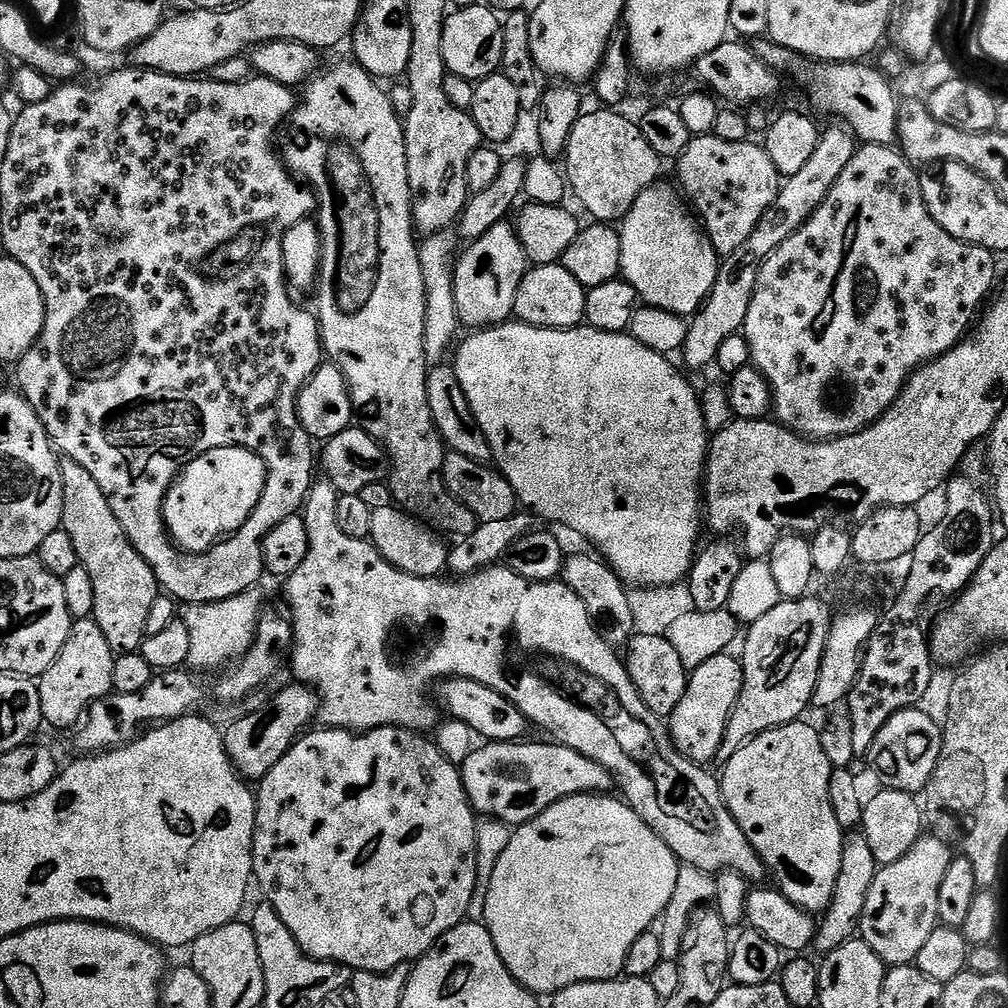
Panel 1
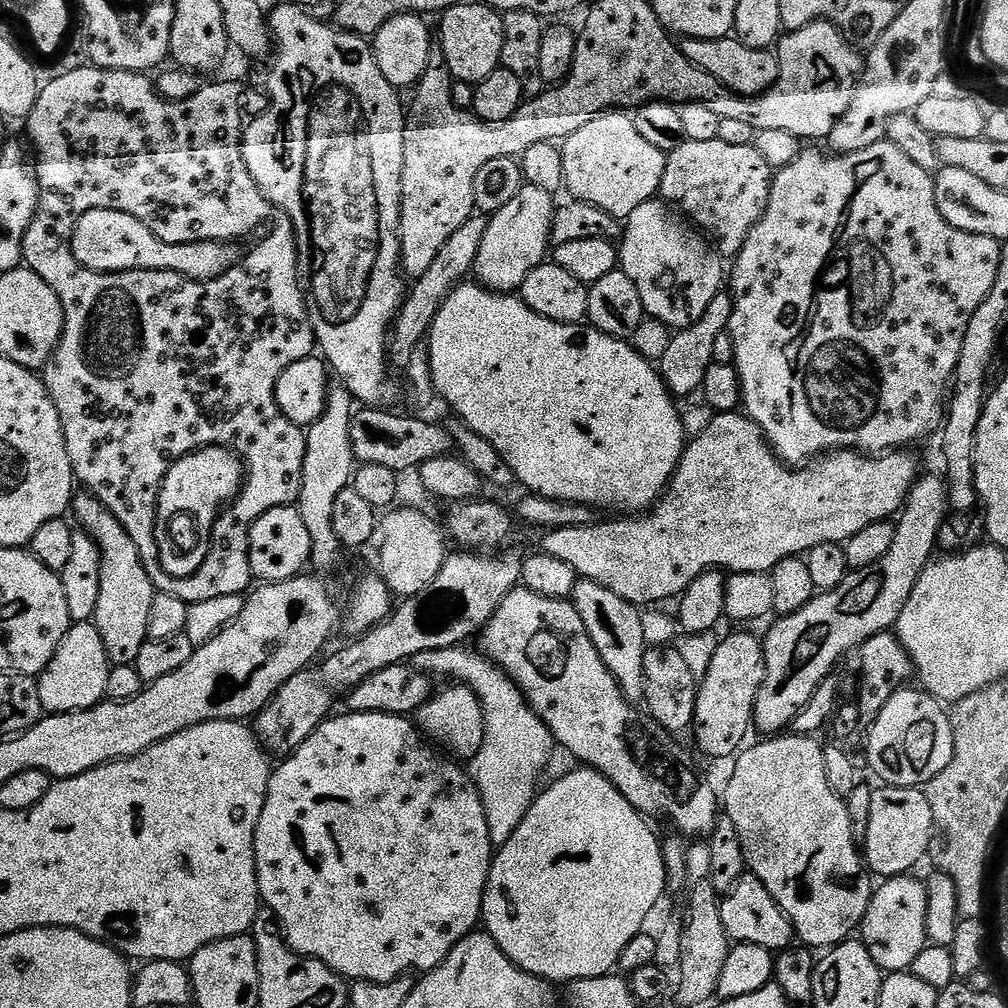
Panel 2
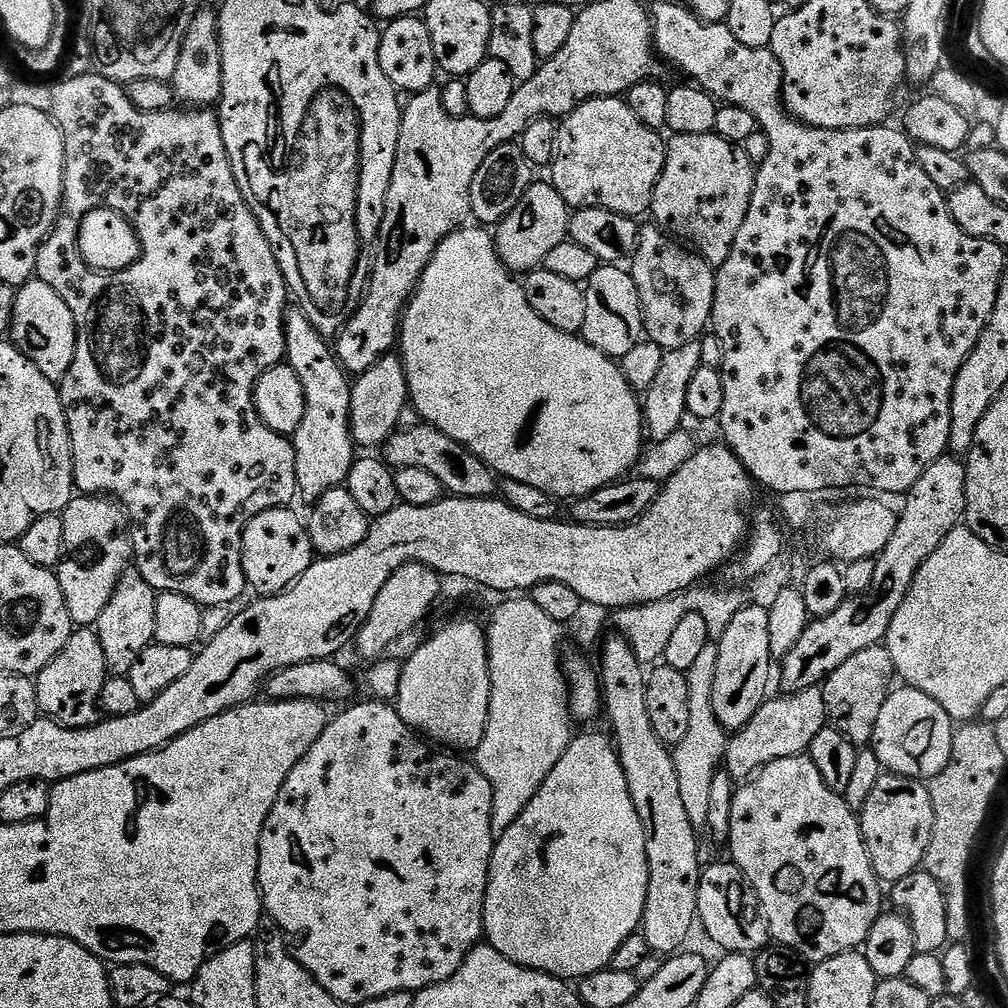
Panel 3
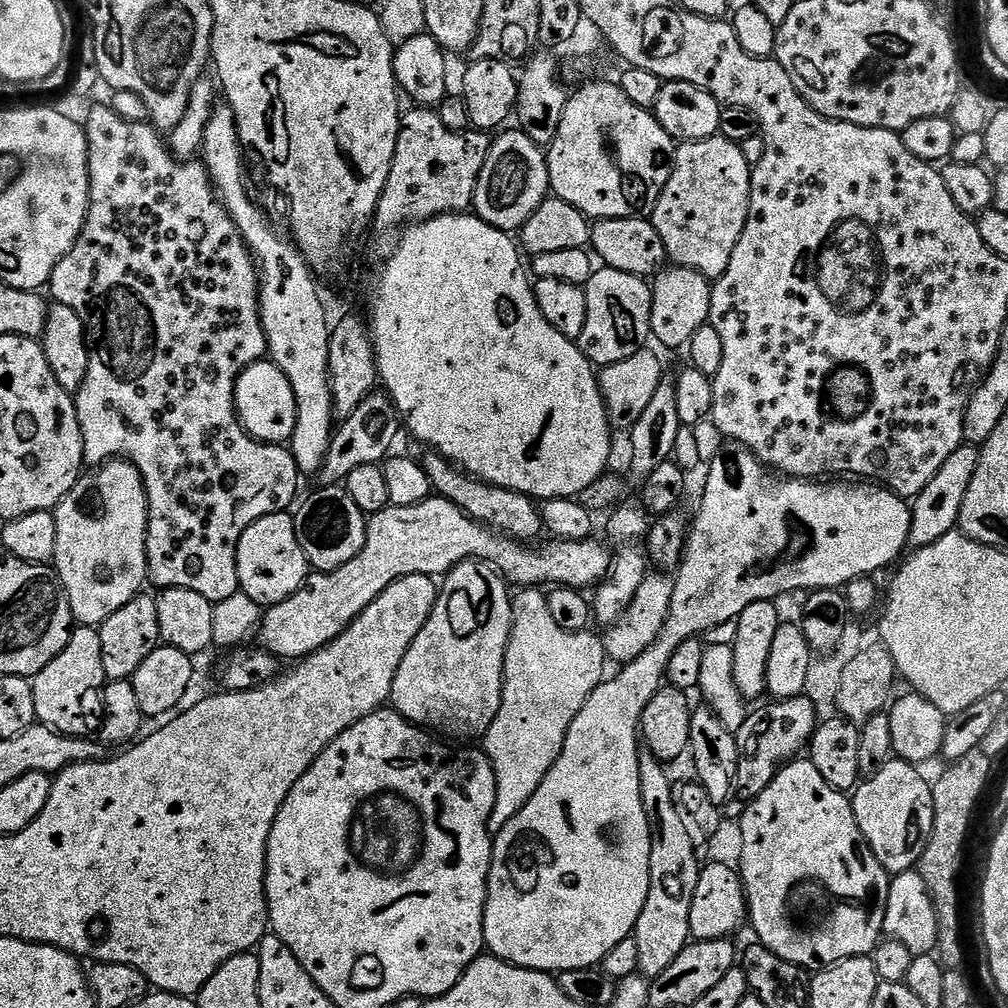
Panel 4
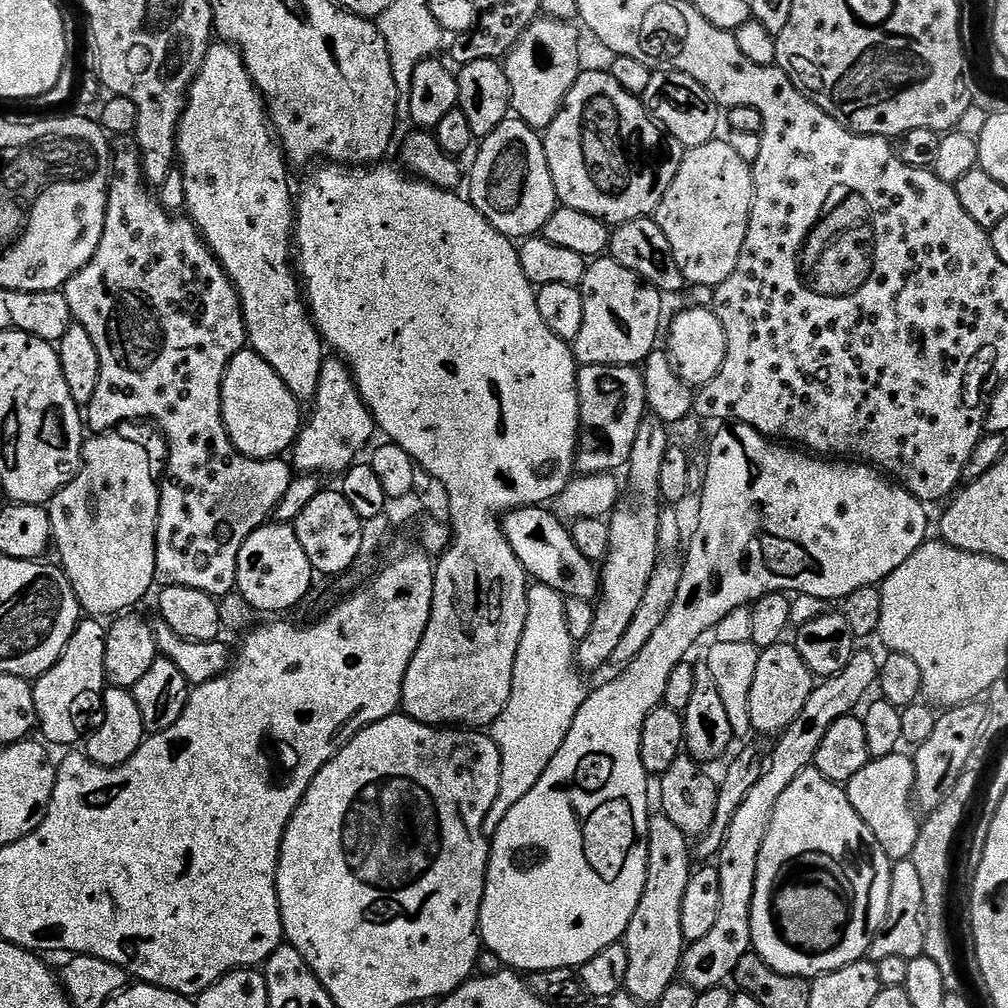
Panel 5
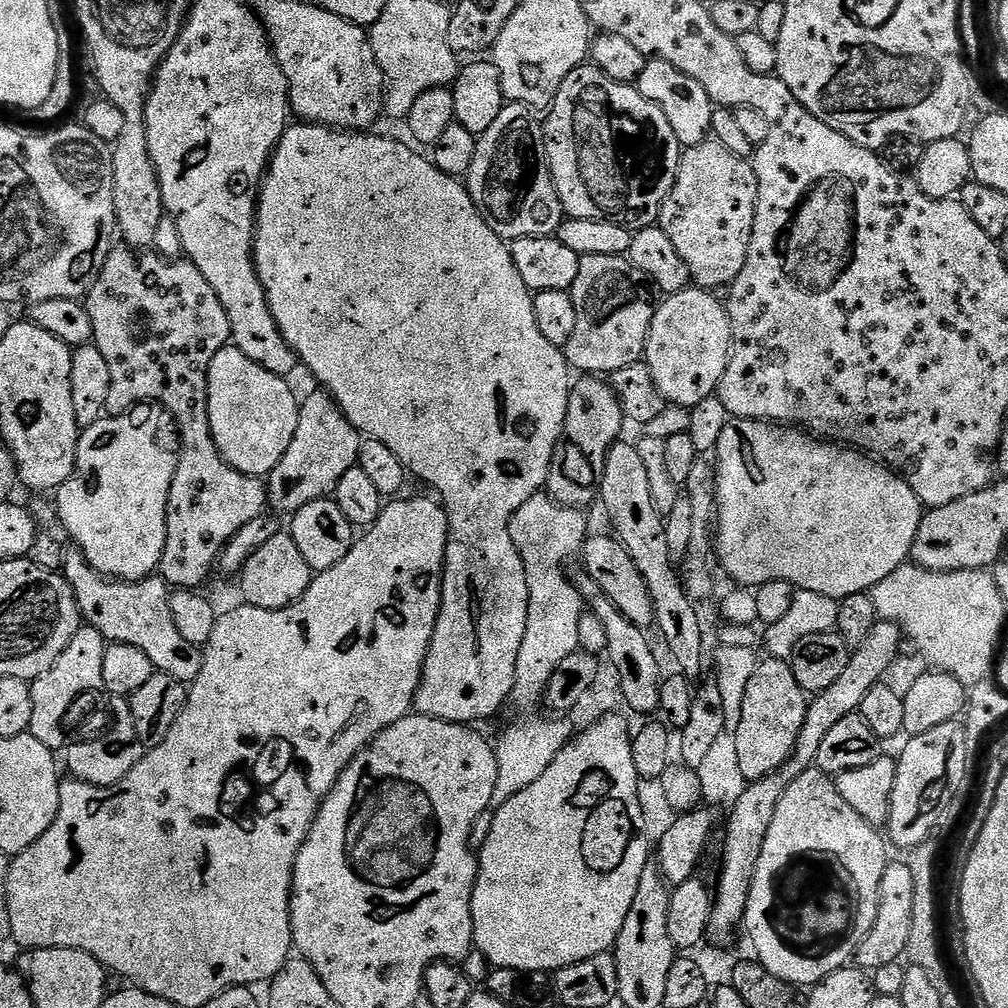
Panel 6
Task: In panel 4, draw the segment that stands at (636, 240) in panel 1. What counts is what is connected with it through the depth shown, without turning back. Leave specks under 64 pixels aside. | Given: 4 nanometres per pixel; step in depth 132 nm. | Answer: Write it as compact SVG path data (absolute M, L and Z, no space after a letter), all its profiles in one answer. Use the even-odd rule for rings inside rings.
M665 267L651 281L652 313L650 326L652 336L668 348L683 349L698 334L703 324L708 323L712 284L702 274L689 268Z

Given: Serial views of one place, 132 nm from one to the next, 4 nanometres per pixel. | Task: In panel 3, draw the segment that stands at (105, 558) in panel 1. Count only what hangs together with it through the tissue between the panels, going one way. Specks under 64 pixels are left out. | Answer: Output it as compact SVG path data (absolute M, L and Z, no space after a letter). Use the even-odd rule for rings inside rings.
M135 566L129 567L122 574L110 602L106 602L106 610L102 610L100 617L94 625L98 634L98 642L102 642L102 651L106 654L106 666L109 673L114 676L128 676L134 670L134 662L138 662L142 650L146 650L154 643L154 606L156 605L156 592L138 574Z

